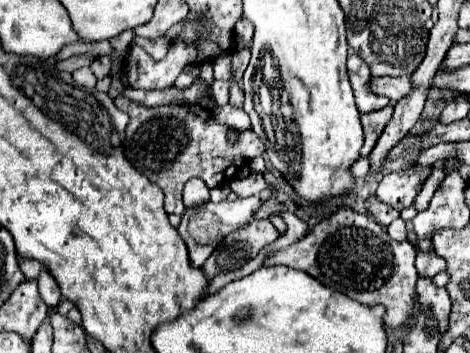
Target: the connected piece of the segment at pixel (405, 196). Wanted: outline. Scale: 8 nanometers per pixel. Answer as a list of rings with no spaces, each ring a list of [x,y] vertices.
[[[408,168],[400,172],[390,172],[382,178],[376,196],[384,202],[402,212],[406,206],[410,206],[420,192],[422,182],[430,176],[432,168]]]

